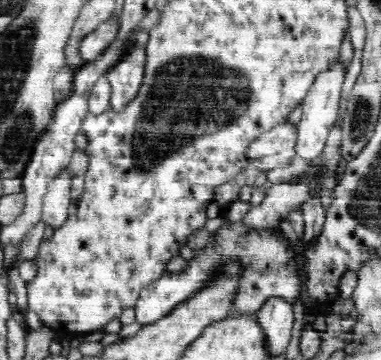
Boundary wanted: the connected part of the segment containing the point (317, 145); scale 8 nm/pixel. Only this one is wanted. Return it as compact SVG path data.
M340 51L339 56L329 65L329 68L326 71L318 73L318 76L314 79L312 87L309 89L307 96L302 103L302 116L299 122L299 135L297 140L297 152L300 157L303 157L307 161L311 159L316 159L320 154L322 154L326 141L328 140L330 131L336 126L340 112L341 105L343 101L343 92L344 84L346 84L345 78L350 67L346 66L342 60L340 60Z

